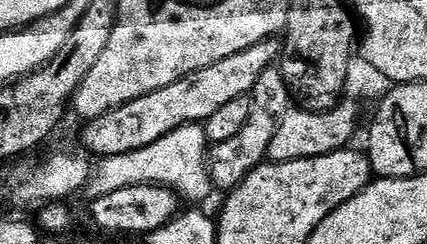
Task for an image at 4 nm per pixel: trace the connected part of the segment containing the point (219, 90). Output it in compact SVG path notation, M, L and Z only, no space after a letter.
M270 40L255 44L235 56L227 56L227 60L219 60L219 64L211 64L211 68L188 74L186 78L167 88L159 88L147 96L139 96L139 100L131 100L107 112L107 116L92 119L86 125L89 127L81 138L82 144L90 150L90 155L98 154L98 159L104 160L111 156L139 152L155 144L155 140L163 140L165 136L184 126L204 124L208 118L215 116L215 112L219 112L219 108L231 104L231 100L252 95L259 76L263 76L265 70L282 57L279 43L280 41Z

